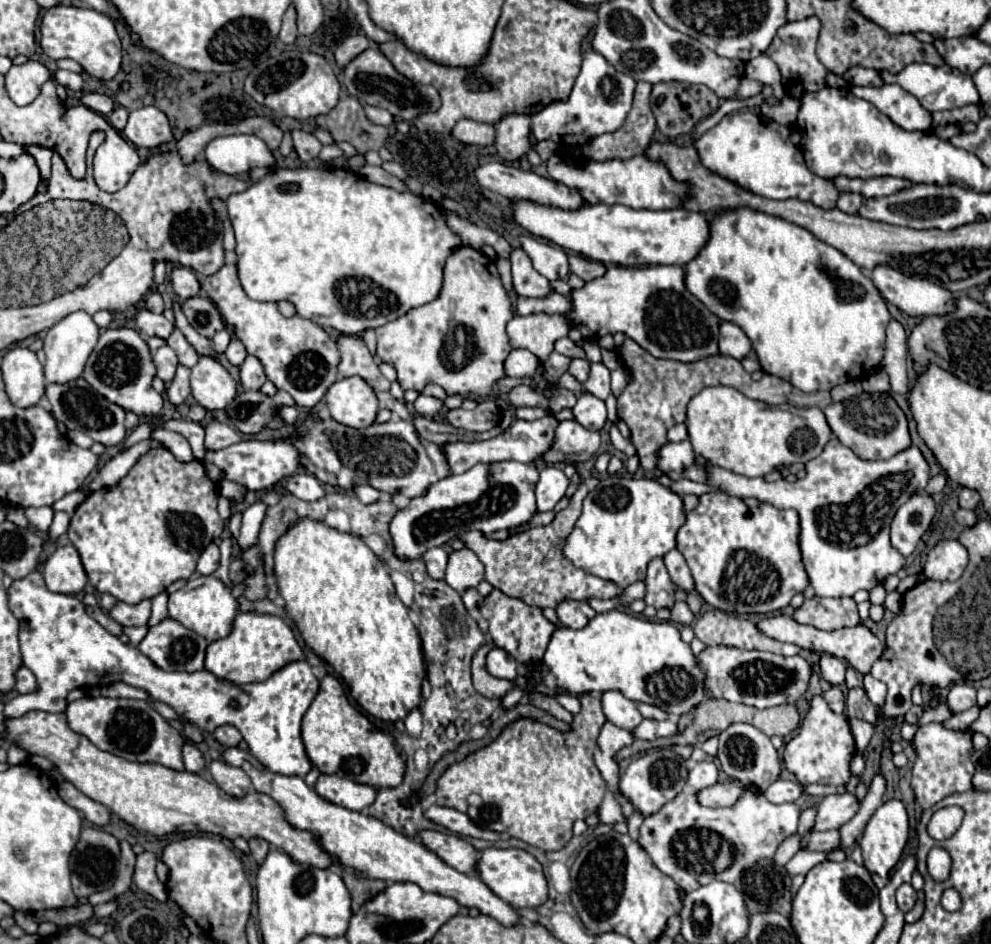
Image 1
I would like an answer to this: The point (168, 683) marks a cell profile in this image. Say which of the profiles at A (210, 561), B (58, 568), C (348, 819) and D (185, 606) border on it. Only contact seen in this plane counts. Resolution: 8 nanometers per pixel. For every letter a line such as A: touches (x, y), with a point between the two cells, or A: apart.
A: apart
B: touches (53, 590)
C: touches (271, 770)
D: apart

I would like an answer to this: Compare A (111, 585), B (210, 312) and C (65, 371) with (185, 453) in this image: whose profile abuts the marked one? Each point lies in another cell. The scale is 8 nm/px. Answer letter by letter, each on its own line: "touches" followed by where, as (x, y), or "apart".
A: touches (175, 456)
B: apart
C: apart

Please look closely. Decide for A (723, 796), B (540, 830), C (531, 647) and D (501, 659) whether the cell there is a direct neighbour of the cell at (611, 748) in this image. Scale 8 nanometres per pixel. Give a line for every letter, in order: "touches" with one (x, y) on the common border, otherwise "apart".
A: apart
B: touches (593, 756)
C: apart
D: apart

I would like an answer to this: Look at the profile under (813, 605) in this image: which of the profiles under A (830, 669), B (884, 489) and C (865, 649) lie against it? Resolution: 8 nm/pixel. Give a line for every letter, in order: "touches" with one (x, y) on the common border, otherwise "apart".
A: apart
B: touches (833, 597)
C: touches (823, 630)

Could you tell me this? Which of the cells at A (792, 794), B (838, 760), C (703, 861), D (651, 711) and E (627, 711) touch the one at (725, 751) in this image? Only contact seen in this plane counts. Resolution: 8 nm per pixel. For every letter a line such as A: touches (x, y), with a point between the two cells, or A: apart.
A: touches (770, 784)
B: touches (782, 759)
C: touches (755, 789)
D: apart
E: apart

